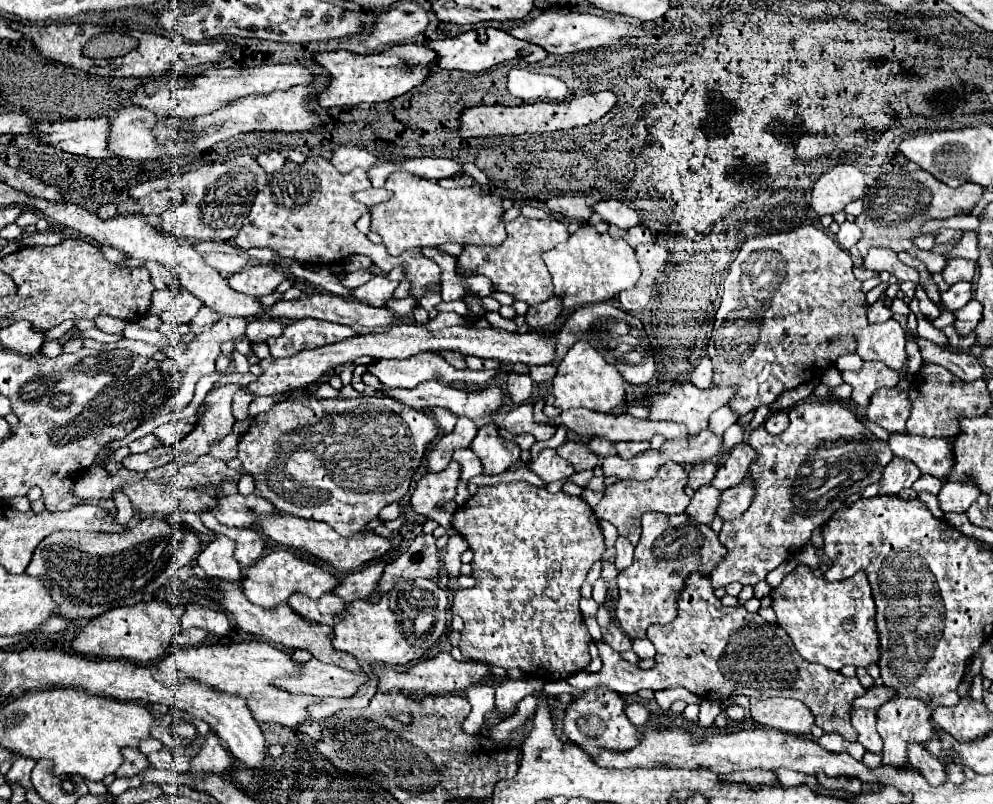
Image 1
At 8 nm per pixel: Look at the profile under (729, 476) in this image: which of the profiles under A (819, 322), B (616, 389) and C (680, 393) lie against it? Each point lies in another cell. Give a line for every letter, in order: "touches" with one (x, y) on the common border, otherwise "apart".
A: apart
B: apart
C: apart

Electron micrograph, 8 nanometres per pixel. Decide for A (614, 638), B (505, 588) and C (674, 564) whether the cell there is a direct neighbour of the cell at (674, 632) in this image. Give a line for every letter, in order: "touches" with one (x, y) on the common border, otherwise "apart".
A: touches (610, 646)
B: touches (575, 672)
C: touches (676, 601)

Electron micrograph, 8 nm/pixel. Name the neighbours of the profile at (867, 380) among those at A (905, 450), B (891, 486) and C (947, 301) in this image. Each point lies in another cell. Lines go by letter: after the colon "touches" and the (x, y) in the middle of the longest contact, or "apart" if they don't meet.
A: apart
B: apart
C: apart

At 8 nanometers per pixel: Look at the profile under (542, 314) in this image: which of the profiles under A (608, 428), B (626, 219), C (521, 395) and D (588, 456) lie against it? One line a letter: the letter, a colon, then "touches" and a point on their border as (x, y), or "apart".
A: apart
B: apart
C: apart
D: apart

